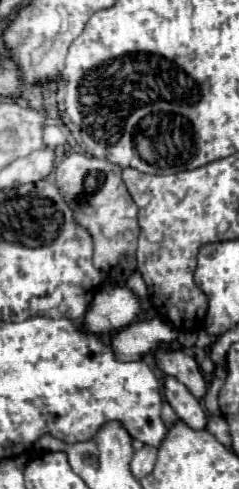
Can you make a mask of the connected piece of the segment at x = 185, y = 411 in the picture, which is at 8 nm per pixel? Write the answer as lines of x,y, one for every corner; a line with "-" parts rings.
169,375
165,377
163,387
165,387
165,397
175,409
175,413
179,415
179,419
191,425
191,429
205,429
207,415
199,405
199,401
191,395
191,391
183,383
179,383
175,377
169,377

